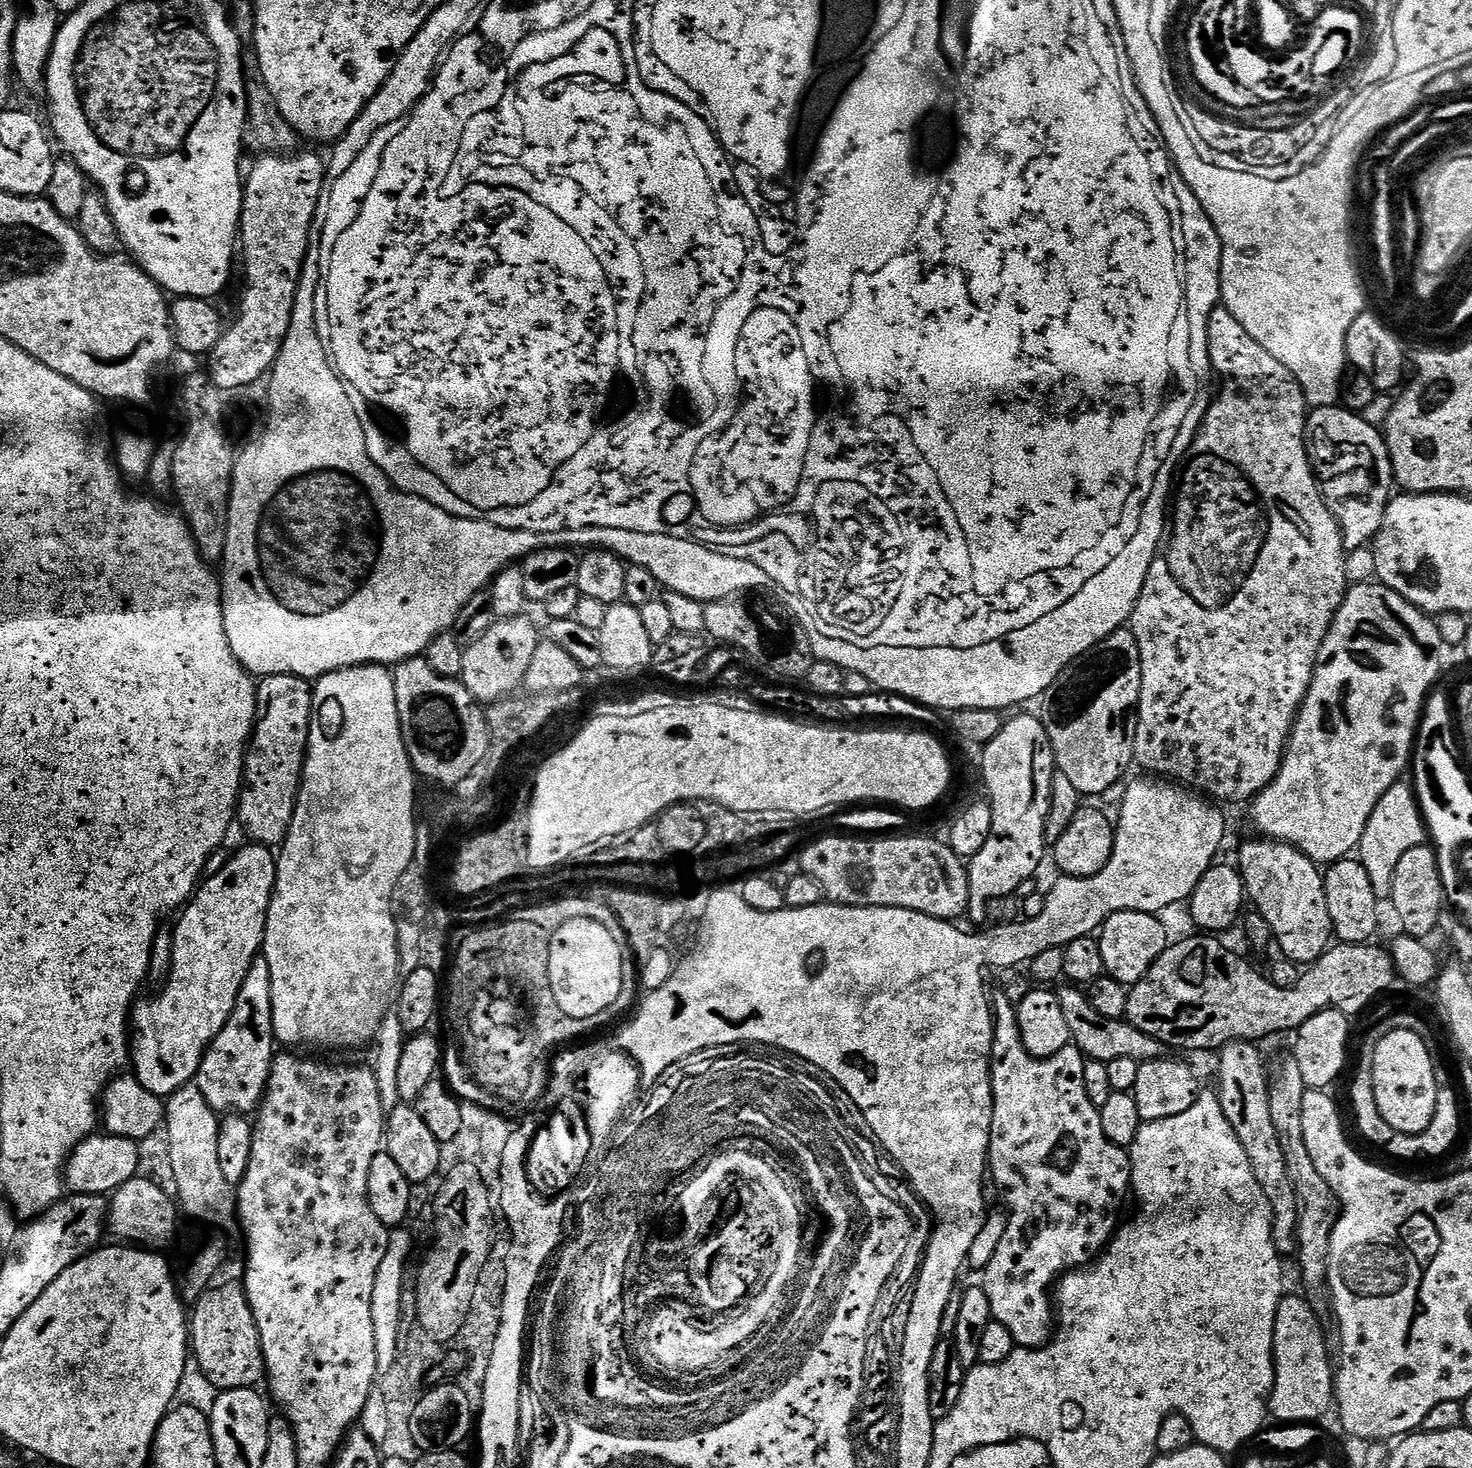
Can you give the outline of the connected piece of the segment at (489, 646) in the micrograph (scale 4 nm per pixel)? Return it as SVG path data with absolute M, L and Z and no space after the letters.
M521 614L503 622L489 623L488 629L465 647L459 679L481 705L491 706L511 697L515 688L523 685L526 670L530 670L530 658L534 658L534 650L542 639L541 633L536 633L535 626L526 617Z

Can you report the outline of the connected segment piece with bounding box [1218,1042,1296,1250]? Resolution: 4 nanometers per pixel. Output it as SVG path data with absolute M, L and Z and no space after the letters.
M1233 1042L1219 1049L1218 1099L1222 1114L1226 1114L1226 1122L1234 1126L1234 1134L1238 1142L1242 1142L1242 1150L1246 1150L1246 1158L1254 1170L1254 1178L1258 1178L1258 1186L1262 1186L1272 1207L1272 1233L1276 1239L1276 1247L1287 1250L1294 1244L1296 1195L1292 1190L1292 1183L1288 1181L1286 1154L1282 1154L1282 1142L1278 1142L1278 1130L1274 1130L1274 1118L1270 1114L1270 1072L1267 1067L1264 1069L1264 1060L1256 1048L1259 1047L1252 1042Z

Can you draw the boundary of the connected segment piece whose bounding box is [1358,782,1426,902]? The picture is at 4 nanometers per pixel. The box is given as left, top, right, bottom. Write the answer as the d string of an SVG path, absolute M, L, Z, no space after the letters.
M1397 782L1382 794L1378 806L1374 806L1374 814L1370 814L1370 822L1366 822L1366 830L1360 839L1358 859L1366 866L1366 874L1370 874L1370 886L1374 886L1377 901L1384 902L1391 897L1394 870L1398 870L1398 862L1406 850L1421 847L1426 840L1425 819L1417 801L1417 794L1411 783Z

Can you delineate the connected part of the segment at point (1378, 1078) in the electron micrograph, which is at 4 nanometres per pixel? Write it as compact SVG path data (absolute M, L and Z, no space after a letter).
M1395 1028L1392 1033L1380 1036L1377 1039L1376 1049L1372 1052L1370 1063L1374 1074L1374 1098L1378 1098L1378 1110L1382 1110L1382 1118L1390 1122L1390 1126L1397 1133L1402 1134L1422 1134L1426 1126L1430 1126L1430 1118L1434 1118L1434 1106L1438 1106L1438 1082L1434 1078L1434 1053L1407 1028Z

